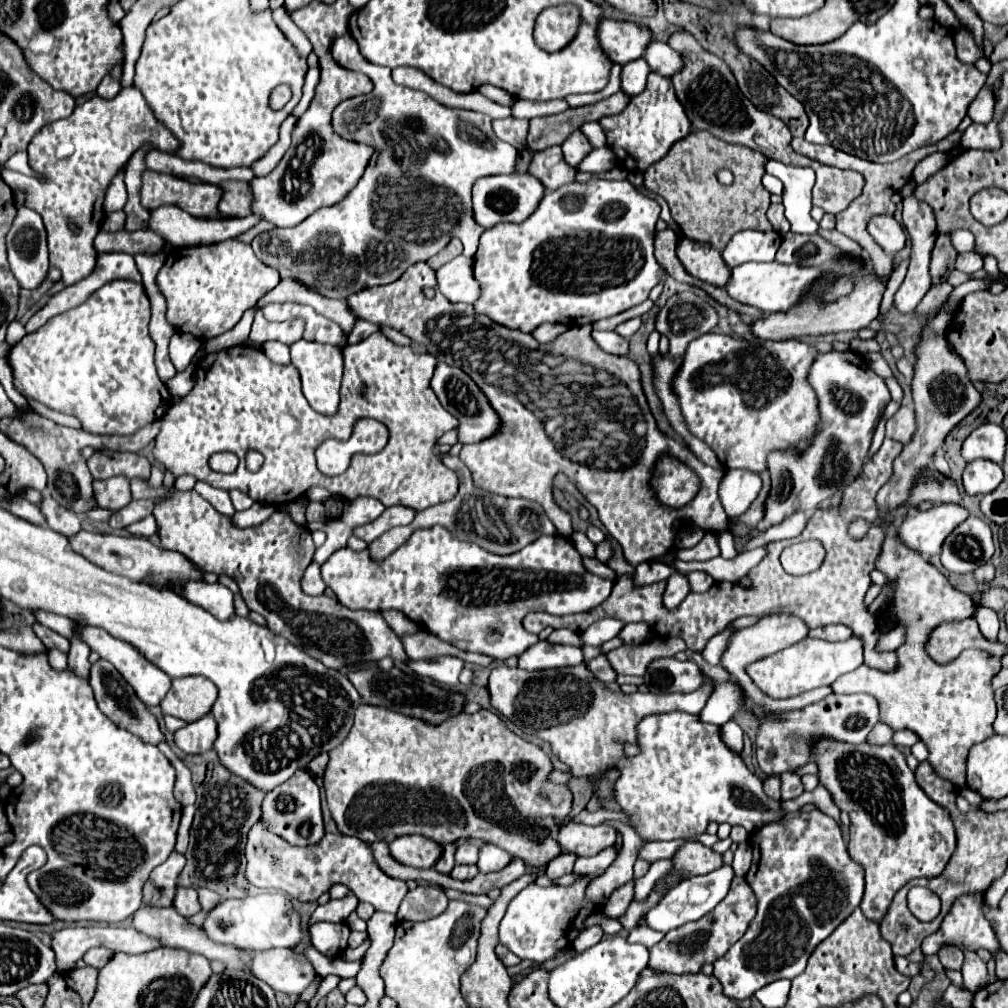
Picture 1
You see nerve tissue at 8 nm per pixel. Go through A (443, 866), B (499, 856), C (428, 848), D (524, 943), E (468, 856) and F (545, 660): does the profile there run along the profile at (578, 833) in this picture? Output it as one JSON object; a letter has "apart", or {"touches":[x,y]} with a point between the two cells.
{"A":"apart","B":"apart","C":"apart","D":{"touches":[596,853]},"E":"apart","F":"apart"}

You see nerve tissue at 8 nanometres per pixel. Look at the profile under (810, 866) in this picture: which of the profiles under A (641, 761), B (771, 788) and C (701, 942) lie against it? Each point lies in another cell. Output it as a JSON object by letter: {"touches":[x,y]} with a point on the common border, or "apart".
{"A":{"touches":[769,823]},"B":"apart","C":{"touches":[749,922]}}

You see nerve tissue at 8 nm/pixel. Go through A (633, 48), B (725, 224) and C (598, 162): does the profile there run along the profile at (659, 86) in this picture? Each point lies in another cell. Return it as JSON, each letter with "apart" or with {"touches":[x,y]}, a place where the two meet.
{"A":"apart","B":{"touches":[669,149]},"C":{"touches":[613,153]}}

